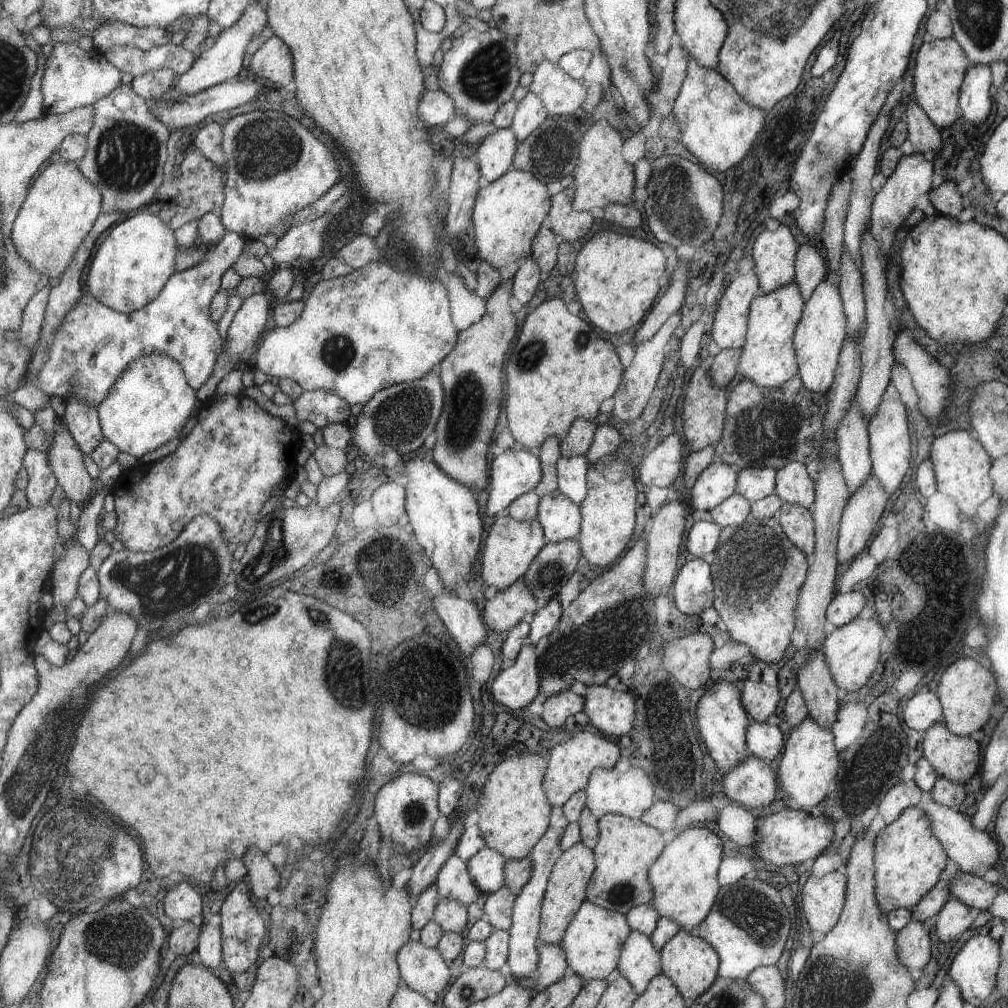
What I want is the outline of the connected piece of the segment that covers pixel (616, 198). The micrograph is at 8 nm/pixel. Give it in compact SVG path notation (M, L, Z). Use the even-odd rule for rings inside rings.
M599 120L591 124L591 128L585 132L585 138L581 142L581 152L579 152L579 164L573 174L577 198L575 198L575 210L579 212L589 212L593 208L603 208L605 210L605 220L619 224L621 228L641 232L643 224L643 214L641 206L633 200L633 190L635 190L635 166L631 166L625 156L623 156L623 146L625 138L621 132L613 126L613 120Z

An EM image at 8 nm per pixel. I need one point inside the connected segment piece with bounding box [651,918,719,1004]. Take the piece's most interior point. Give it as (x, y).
(692, 962)

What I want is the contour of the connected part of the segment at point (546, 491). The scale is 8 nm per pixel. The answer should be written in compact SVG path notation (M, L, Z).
M549 438L543 446L539 446L537 454L541 458L541 484L535 492L543 498L559 490L559 462L563 458L561 438Z

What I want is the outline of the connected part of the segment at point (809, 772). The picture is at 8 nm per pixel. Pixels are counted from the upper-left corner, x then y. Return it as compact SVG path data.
M807 718L801 726L793 728L785 740L785 752L777 762L777 782L781 782L783 792L789 796L793 808L811 810L825 798L829 782L837 774L837 752L833 748L833 732L821 728L813 718Z

